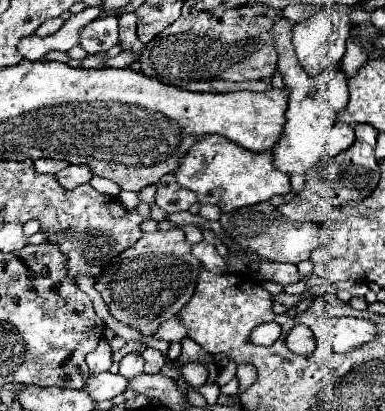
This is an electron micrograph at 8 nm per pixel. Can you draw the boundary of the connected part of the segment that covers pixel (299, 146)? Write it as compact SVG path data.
M281 18L275 26L275 46L279 52L277 68L283 74L285 88L289 90L289 108L285 112L285 130L279 138L279 142L273 148L273 164L277 170L287 172L291 178L291 190L295 194L301 194L305 190L305 174L315 168L321 158L341 154L343 150L351 148L355 142L355 130L349 124L339 122L337 114L343 110L349 102L347 92L347 80L343 72L335 72L333 68L323 70L319 76L309 76L297 62L295 52L291 48L291 22Z

